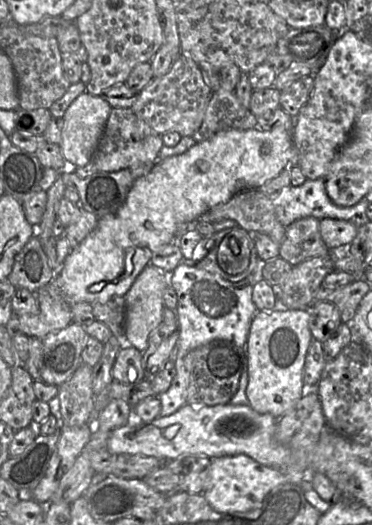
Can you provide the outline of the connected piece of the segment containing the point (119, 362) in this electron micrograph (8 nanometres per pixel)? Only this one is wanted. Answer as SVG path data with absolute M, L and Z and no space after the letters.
M124 344L118 352L112 368L114 381L135 384L146 379L146 370L142 367L141 358L141 351Z

